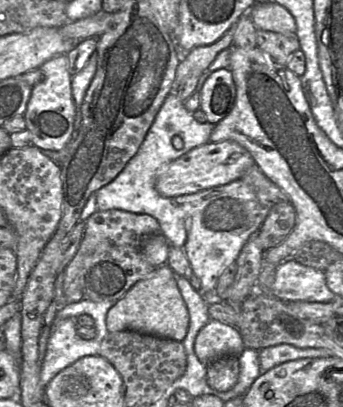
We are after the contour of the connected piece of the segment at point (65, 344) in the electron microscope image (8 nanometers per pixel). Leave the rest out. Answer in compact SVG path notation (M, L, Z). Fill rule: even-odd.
M84 299L76 303L69 303L57 312L53 322L53 332L47 342L46 353L40 373L40 380L43 387L46 387L60 371L72 365L80 358L99 355L101 342L108 333L106 316L115 303L116 301L92 301ZM82 314L87 314L94 320L94 328L96 330L94 339L84 340L77 334L75 319Z

